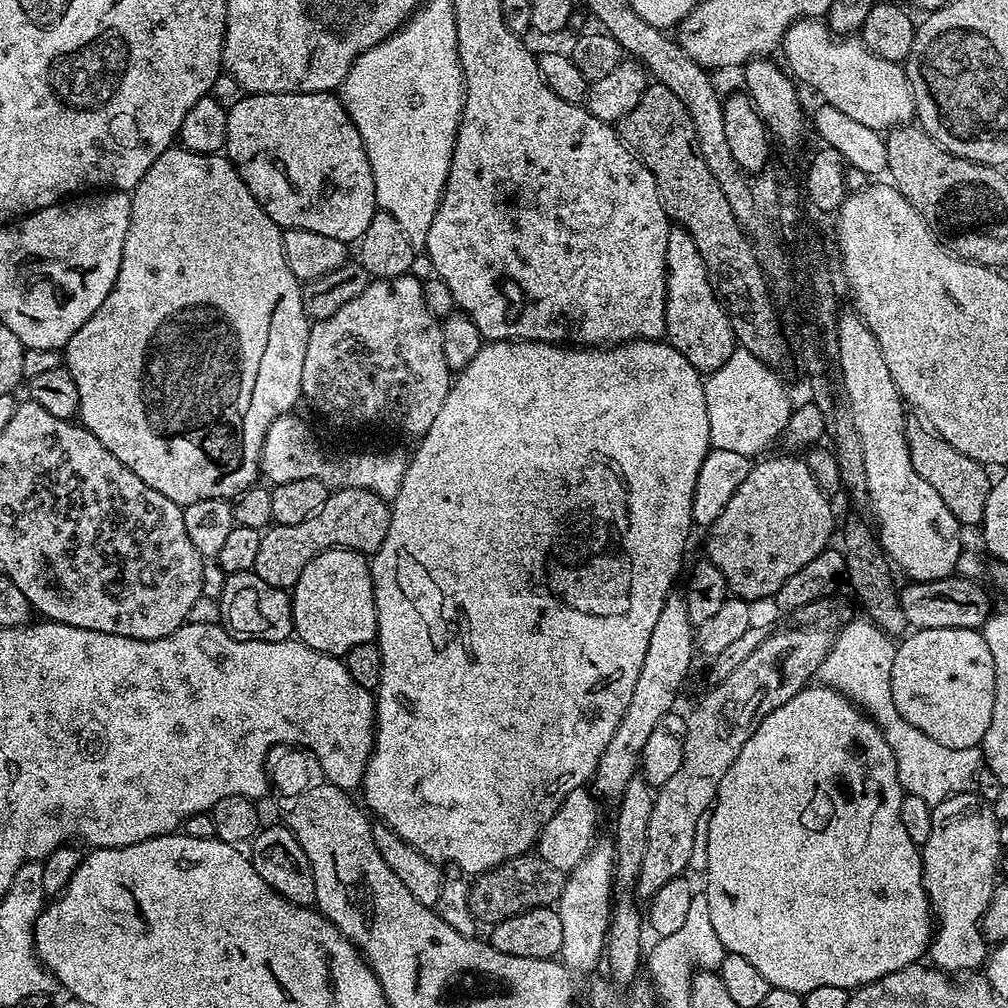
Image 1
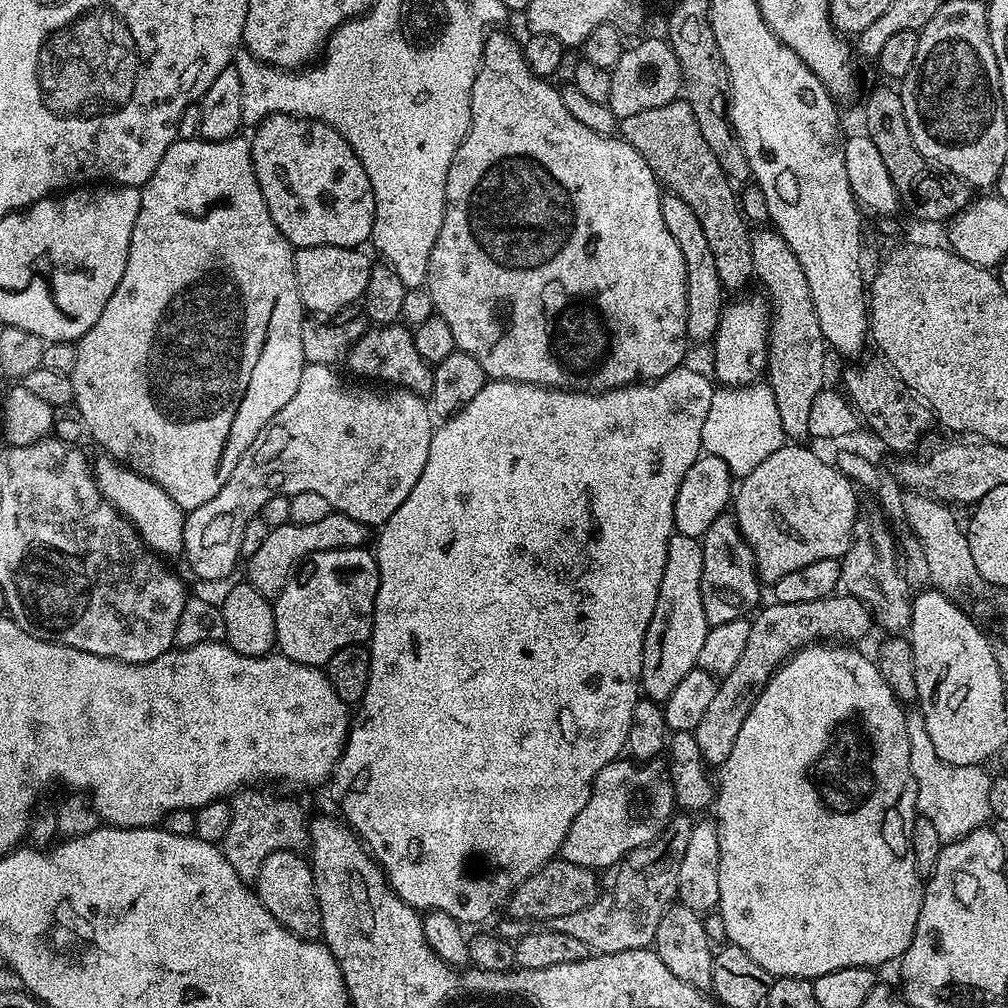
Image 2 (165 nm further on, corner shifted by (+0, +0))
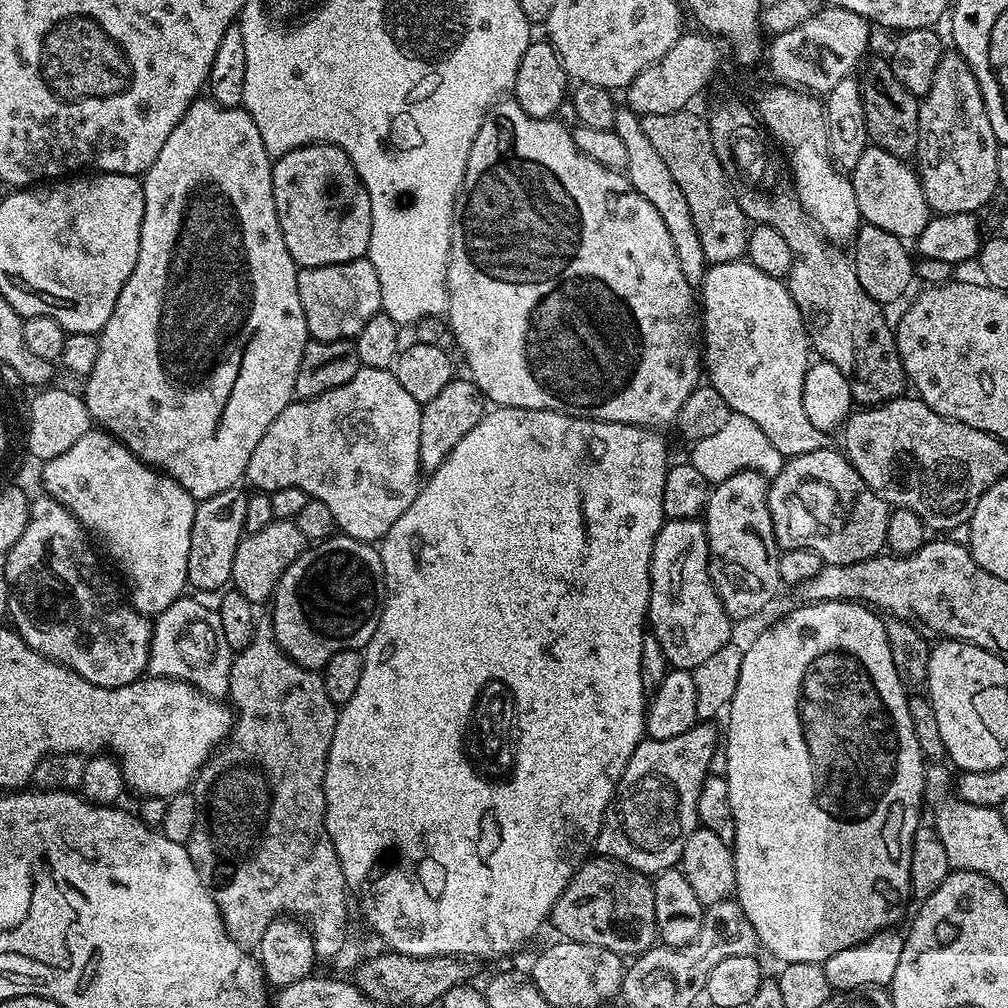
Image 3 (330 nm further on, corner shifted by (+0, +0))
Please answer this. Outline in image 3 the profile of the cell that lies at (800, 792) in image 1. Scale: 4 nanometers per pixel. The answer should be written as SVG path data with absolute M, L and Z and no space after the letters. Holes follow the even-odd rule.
M823 600L817 604L802 604L793 607L793 612L789 616L781 618L777 624L769 626L765 632L760 632L752 640L752 645L744 648L744 657L742 658L742 674L738 674L738 690L734 690L734 698L726 709L728 716L728 749L723 749L722 760L724 756L724 769L722 775L728 781L730 790L730 810L734 810L734 842L730 845L732 857L734 858L734 870L736 871L736 891L734 899L740 903L750 926L760 939L760 948L768 951L770 955L777 956L780 962L784 964L793 964L794 962L814 962L823 964L838 950L846 950L855 944L861 944L863 940L869 940L874 934L891 929L904 916L904 907L912 896L912 887L910 886L910 854L912 853L912 839L916 829L921 827L920 803L924 800L926 793L926 761L920 747L918 738L914 738L914 722L910 722L910 710L908 709L909 693L904 684L898 678L898 670L894 670L894 658L890 656L890 642L886 638L884 629L884 620L871 607L865 606L859 602L850 600Z

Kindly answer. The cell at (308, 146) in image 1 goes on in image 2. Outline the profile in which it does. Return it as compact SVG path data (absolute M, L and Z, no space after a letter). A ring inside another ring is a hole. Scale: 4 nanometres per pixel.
M277 114L261 120L259 124L255 125L253 132L256 133L250 136L250 143L252 146L252 169L256 175L256 181L262 190L262 198L266 198L266 206L270 210L270 218L274 218L274 226L278 226L278 230L282 230L282 234L290 241L293 249L312 246L360 248L369 243L376 217L374 190L370 186L370 178L366 178L366 170L362 170L362 162L358 162L358 154L354 154L350 142L346 142L346 138L342 138L342 134L338 134L338 130L334 130L321 120L309 120L307 116Z

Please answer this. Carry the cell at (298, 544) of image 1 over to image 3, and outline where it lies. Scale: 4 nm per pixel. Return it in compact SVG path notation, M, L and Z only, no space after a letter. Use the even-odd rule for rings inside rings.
M273 520L266 530L249 532L240 537L238 550L234 550L231 587L241 592L253 606L267 605L275 597L276 587L287 570L304 553L306 541L302 530L291 520Z

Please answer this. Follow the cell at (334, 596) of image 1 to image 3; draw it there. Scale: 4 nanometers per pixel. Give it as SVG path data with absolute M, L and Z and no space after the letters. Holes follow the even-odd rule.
M333 534L329 536L327 540L322 540L305 547L304 553L282 574L282 578L276 587L275 597L270 604L270 609L272 608L272 613L270 613L272 629L276 635L276 640L280 644L280 649L283 650L295 664L301 664L304 668L320 670L323 669L326 662L330 662L330 658L334 658L334 654L338 654L338 650L350 650L351 648L362 650L367 646L370 638L374 638L374 630L378 630L378 622L384 609L385 599L384 567L380 561L379 551L377 551L371 543L363 540L355 540L343 534Z

